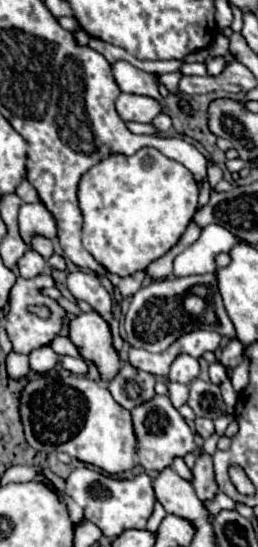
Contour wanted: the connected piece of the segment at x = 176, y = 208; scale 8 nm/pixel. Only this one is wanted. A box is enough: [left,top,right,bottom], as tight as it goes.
[78,148,200,276]

